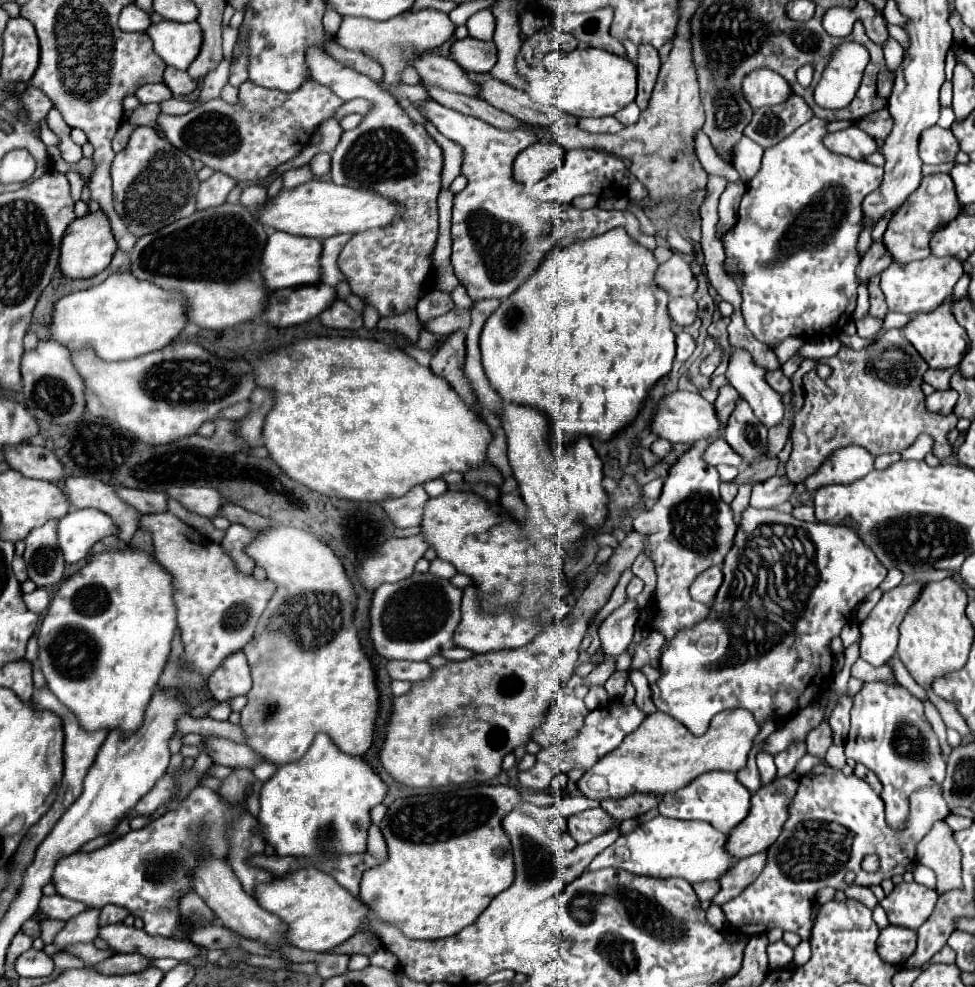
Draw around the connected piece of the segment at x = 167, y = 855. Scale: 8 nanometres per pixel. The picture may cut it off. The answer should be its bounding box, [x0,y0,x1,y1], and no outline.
[52,787,236,937]

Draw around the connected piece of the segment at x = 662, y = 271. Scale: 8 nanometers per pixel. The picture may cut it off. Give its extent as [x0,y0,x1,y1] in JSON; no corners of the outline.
[654,253,696,297]

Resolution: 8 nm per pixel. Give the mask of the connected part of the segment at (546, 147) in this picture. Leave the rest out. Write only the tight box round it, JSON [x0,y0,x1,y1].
[514,141,566,185]

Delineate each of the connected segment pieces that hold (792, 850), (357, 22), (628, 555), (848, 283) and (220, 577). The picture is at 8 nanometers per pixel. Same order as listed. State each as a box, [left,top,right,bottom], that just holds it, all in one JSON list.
[[722,763,948,937],[336,9,456,83],[380,529,646,787],[722,117,884,349],[138,513,274,677]]

